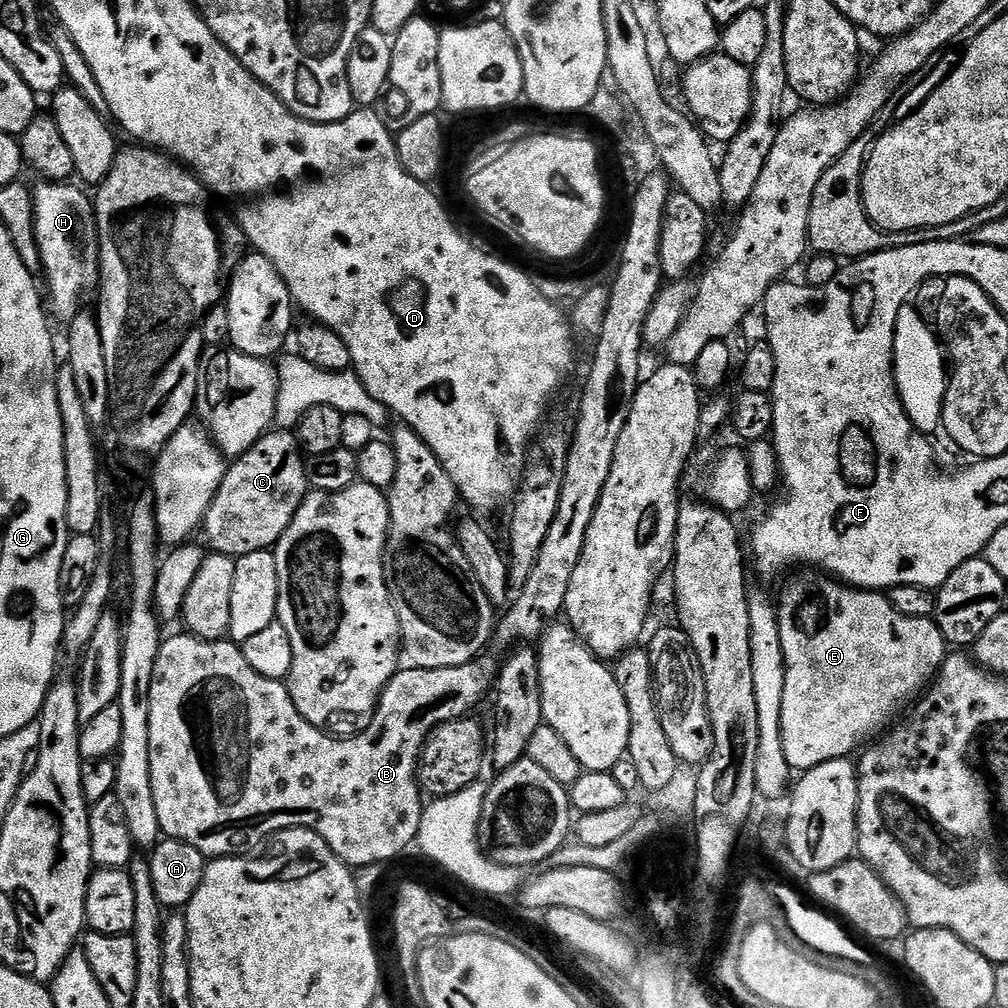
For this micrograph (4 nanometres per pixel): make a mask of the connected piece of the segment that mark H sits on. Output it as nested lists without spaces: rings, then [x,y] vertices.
[[[40,182],[34,188],[35,251],[40,251],[48,288],[60,304],[72,304],[83,288],[97,283],[100,274],[100,241],[96,238],[93,201],[72,182]]]

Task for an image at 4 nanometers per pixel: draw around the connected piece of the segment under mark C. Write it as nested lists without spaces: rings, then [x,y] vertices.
[[[295,431],[265,432],[253,448],[227,465],[220,489],[204,515],[202,528],[212,539],[211,551],[239,558],[275,549],[309,491],[306,456]]]

